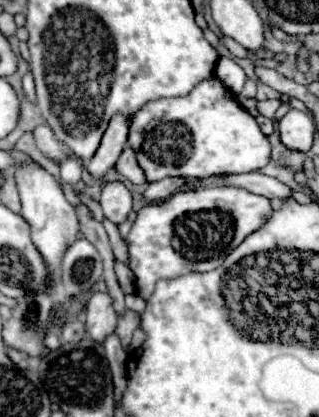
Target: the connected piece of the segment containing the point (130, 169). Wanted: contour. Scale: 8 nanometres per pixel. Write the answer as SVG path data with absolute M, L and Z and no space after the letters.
M125 147L117 165L115 165L115 171L121 173L125 179L129 179L133 185L143 185L145 183L145 177L143 177L143 171L139 169L137 161L135 161L135 153L131 153L131 147Z

